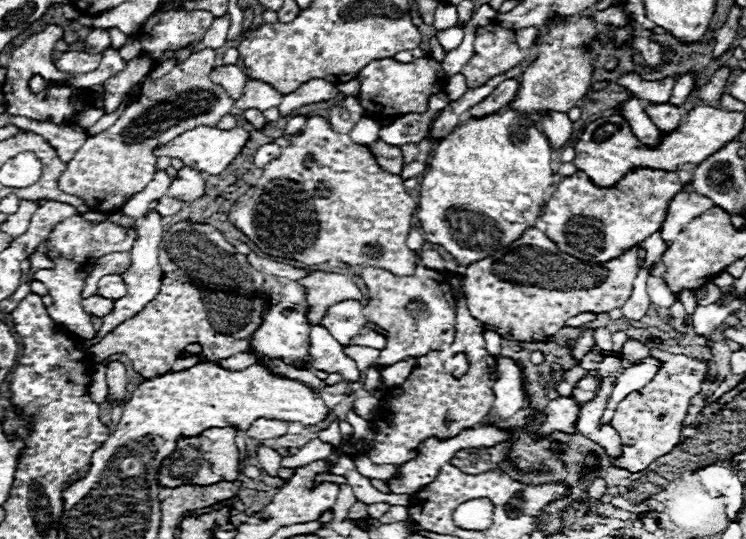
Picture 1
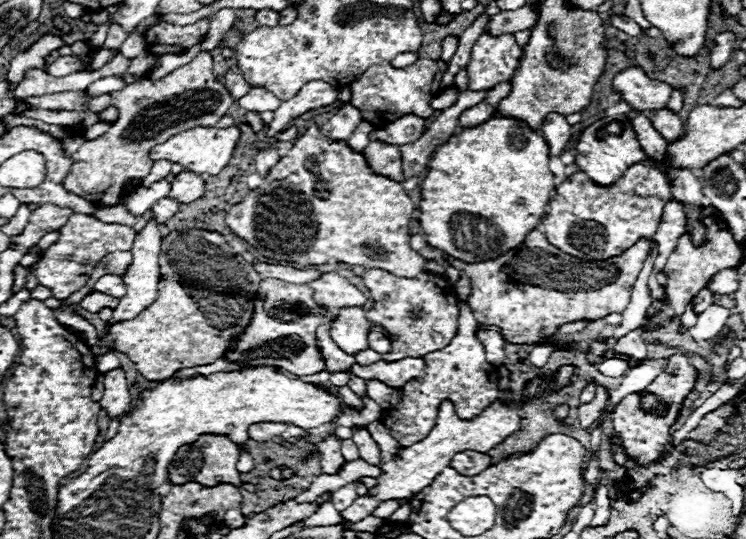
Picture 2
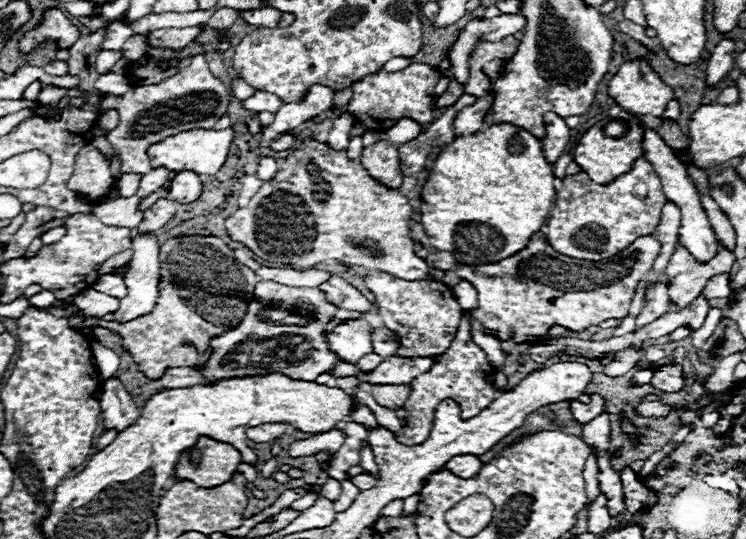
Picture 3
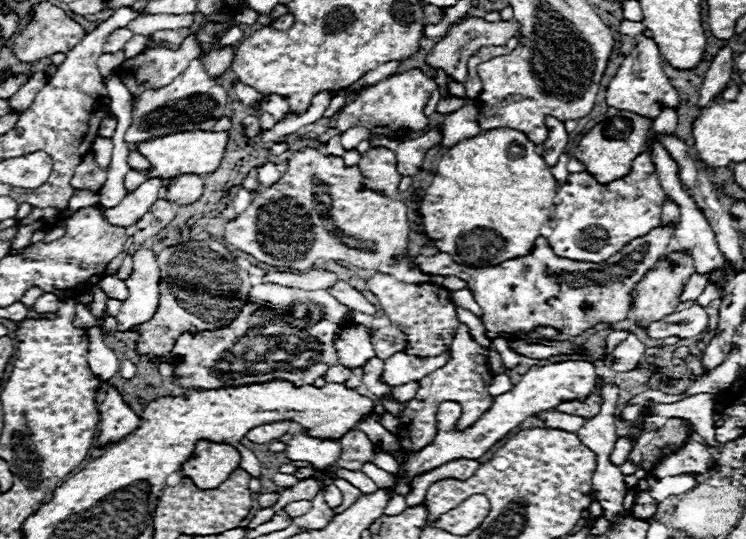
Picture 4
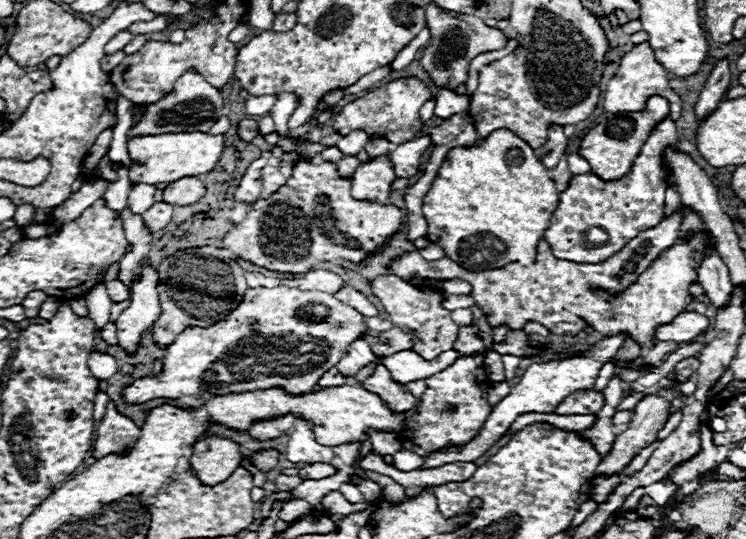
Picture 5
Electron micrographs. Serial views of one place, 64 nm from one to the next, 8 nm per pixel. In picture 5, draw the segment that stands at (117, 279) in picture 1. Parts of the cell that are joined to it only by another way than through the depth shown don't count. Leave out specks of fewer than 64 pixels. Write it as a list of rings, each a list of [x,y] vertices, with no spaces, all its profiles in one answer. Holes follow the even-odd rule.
[[[110,280],[104,286],[106,286],[108,296],[112,298],[112,302],[122,302],[122,300],[128,300],[130,298],[128,286],[124,282],[120,282],[120,280]]]

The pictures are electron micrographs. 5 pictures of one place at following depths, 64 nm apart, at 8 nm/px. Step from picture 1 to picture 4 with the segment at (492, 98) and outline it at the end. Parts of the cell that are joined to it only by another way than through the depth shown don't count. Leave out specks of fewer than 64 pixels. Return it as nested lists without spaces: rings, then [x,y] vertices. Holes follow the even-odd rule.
[[[470,100],[466,106],[462,106],[460,110],[452,112],[446,116],[446,120],[442,122],[442,146],[454,146],[464,138],[472,138],[478,136],[482,132],[480,124],[478,124],[478,114],[480,114],[480,104],[478,100]]]

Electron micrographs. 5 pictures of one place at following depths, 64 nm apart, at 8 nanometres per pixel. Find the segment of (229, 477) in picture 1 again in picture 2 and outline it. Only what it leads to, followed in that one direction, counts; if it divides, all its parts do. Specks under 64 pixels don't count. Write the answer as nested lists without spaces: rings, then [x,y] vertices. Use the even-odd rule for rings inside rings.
[[[204,434],[192,444],[184,444],[178,448],[172,464],[168,466],[168,482],[170,484],[184,484],[184,482],[198,482],[202,486],[216,486],[220,482],[228,482],[239,488],[244,488],[250,492],[258,492],[256,486],[249,484],[249,487],[242,487],[243,482],[240,472],[236,470],[238,462],[238,446],[228,438],[228,436],[216,436],[216,434]]]

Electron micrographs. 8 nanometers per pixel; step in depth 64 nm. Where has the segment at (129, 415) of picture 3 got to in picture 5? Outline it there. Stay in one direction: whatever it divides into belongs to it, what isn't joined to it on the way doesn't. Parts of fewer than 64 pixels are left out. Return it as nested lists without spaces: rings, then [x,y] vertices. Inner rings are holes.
[[[108,400],[106,414],[96,426],[94,456],[102,458],[110,452],[120,452],[126,446],[132,446],[140,436],[140,428],[128,416],[120,414],[114,400]]]

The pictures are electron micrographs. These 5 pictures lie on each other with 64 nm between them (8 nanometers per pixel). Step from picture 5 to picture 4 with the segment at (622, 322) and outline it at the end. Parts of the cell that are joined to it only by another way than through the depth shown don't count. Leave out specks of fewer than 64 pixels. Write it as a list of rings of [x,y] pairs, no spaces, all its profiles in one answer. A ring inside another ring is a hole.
[[[672,252],[672,254],[668,254],[668,260],[666,262],[660,260],[656,264],[656,268],[652,268],[644,276],[644,280],[640,280],[640,284],[638,284],[638,294],[636,294],[636,298],[632,302],[632,308],[630,308],[630,312],[636,316],[636,322],[640,322],[646,328],[650,322],[660,320],[662,316],[674,312],[674,308],[680,304],[678,296],[680,296],[680,292],[684,288],[684,282],[688,280],[688,276],[692,272],[694,272],[694,262],[692,262],[692,256],[686,254],[686,252]],[[672,260],[678,262],[676,268],[670,266]]]

